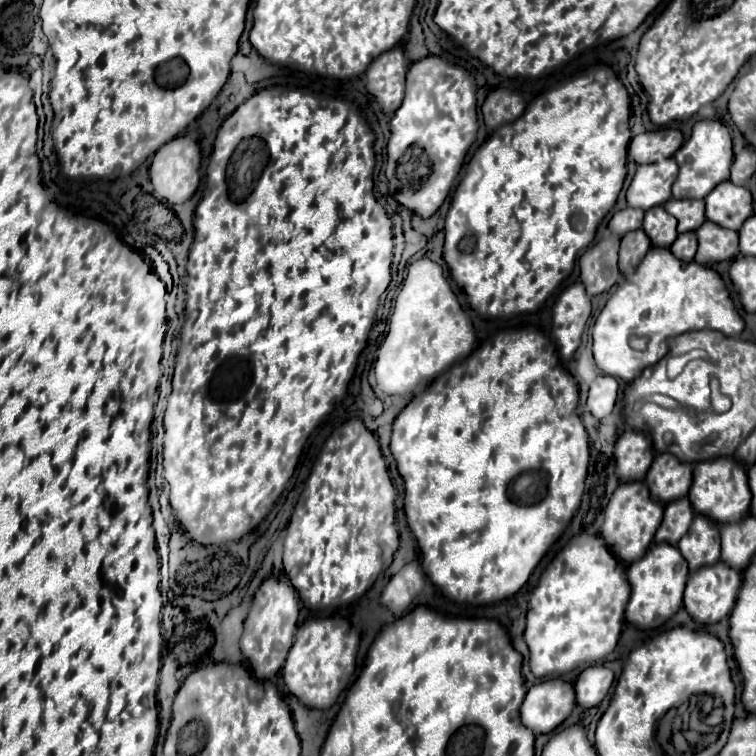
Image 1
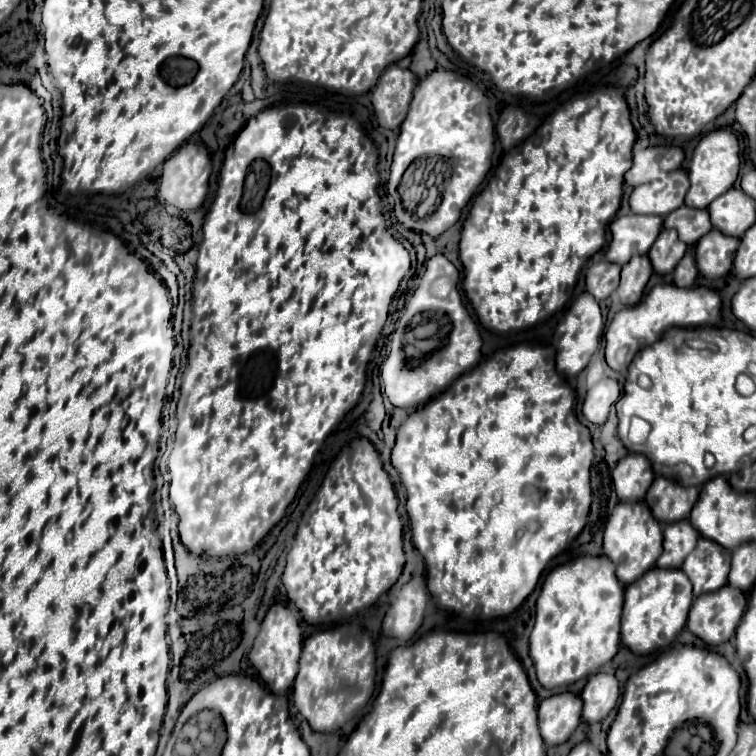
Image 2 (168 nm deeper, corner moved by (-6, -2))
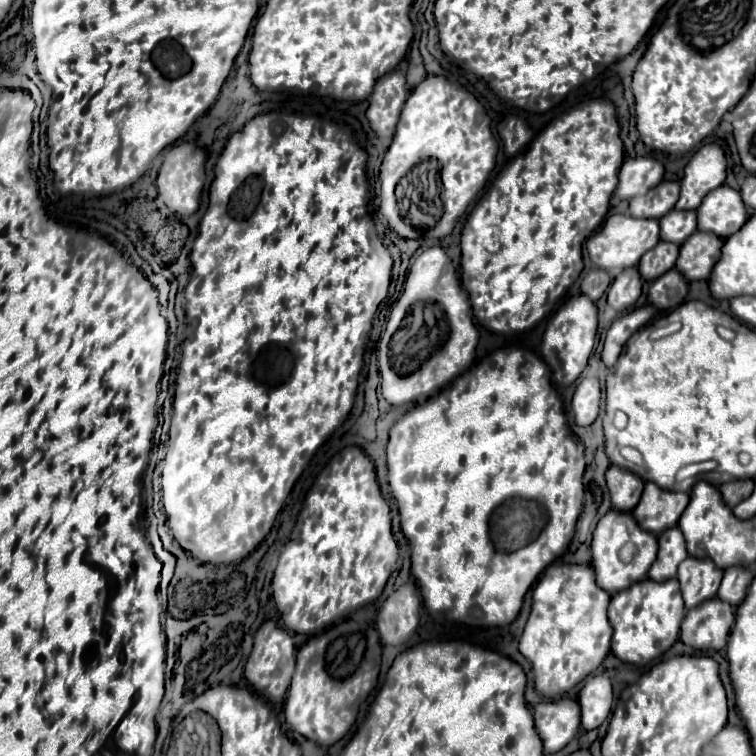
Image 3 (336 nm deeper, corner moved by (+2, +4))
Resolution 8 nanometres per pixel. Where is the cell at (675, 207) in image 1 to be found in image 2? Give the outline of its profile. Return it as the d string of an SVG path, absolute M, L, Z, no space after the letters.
M679 207L677 211L669 213L663 225L667 229L675 229L679 239L685 241L689 247L695 245L703 235L707 235L713 229L709 213L705 209L691 209L691 207Z

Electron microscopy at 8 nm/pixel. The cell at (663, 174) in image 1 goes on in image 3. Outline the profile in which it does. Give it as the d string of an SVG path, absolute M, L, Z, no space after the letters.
M661 181L647 193L633 197L629 201L629 213L633 217L659 219L675 207L677 199L679 199L679 183L677 181Z

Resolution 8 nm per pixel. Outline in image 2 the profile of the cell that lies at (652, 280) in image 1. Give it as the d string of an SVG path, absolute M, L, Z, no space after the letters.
M655 285L641 303L633 307L621 309L605 331L605 357L607 365L619 373L625 373L633 355L645 347L661 339L661 335L671 327L701 327L713 325L719 321L721 299L719 293L707 287L691 287L689 291L681 291L671 285Z

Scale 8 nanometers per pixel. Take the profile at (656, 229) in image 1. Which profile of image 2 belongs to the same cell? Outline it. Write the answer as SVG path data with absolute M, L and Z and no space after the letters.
M663 229L657 243L653 243L653 251L649 251L649 261L653 265L653 271L657 275L671 273L687 253L687 249L689 247L677 237L677 231Z

